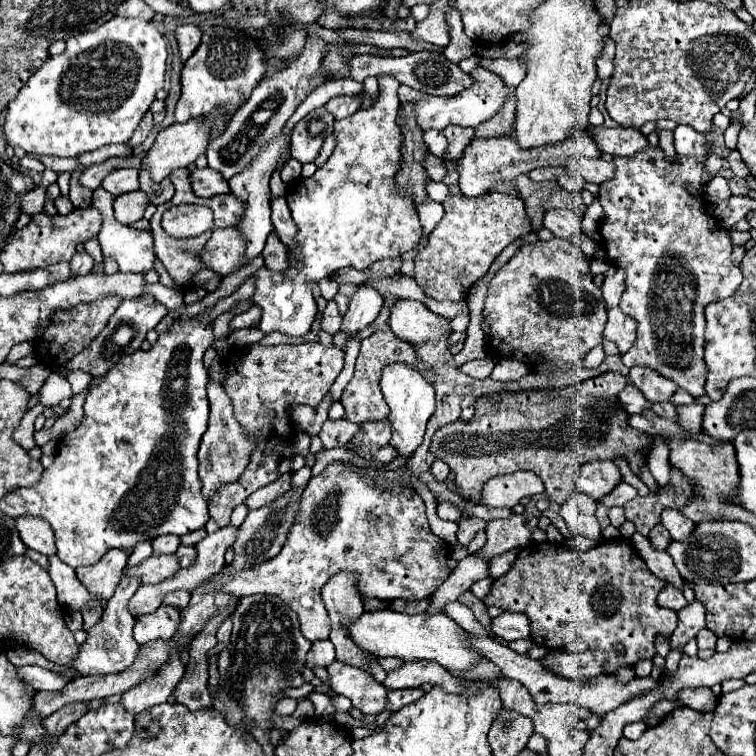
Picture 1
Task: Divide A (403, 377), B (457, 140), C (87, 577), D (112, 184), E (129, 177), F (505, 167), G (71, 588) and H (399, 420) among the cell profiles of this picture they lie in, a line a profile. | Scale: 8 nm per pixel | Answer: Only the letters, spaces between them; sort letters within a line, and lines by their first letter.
A H
B
C
D E
F
G

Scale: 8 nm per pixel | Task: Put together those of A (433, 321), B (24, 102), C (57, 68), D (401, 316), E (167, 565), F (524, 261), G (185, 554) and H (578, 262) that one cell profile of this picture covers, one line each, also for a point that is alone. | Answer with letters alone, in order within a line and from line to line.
A D
B C
E
F H
G

